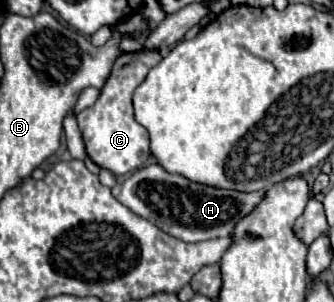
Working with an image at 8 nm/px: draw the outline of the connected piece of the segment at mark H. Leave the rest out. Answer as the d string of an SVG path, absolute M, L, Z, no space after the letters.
M147 165L143 169L137 169L123 183L117 183L113 187L113 195L115 199L119 199L119 203L155 223L161 231L185 243L199 243L231 235L235 223L261 201L263 191L239 193L229 189L215 189L193 183L181 175L171 175L161 165Z

